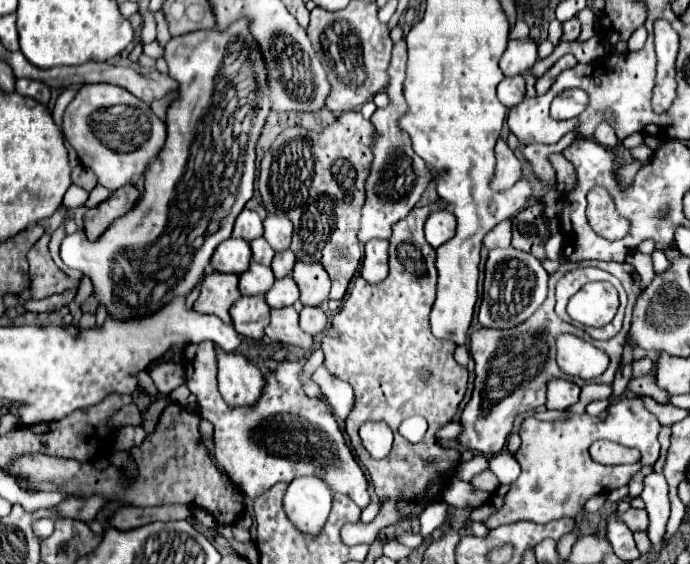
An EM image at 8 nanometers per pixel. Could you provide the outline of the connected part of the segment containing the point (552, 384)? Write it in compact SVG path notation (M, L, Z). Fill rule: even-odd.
M553 378L547 382L547 410L567 410L579 400L579 386L571 380Z

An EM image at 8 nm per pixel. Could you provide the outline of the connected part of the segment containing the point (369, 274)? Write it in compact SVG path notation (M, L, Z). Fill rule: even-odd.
M379 238L365 244L361 276L369 284L379 284L379 282L383 282L387 278L387 274L389 274L387 248L389 248L389 242L387 240L379 240Z

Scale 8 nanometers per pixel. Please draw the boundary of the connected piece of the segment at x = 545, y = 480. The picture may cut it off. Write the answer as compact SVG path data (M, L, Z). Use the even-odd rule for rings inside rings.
M639 396L617 398L607 406L607 410L601 416L589 416L587 412L583 412L553 422L541 422L533 416L525 418L519 430L523 444L515 454L517 462L521 464L521 476L509 486L503 498L503 506L497 510L497 514L489 516L483 524L489 530L493 530L501 524L513 524L519 520L545 524L565 516L575 518L591 496L629 484L629 480L641 470L643 464L657 462L661 450L657 440L659 430L659 420L645 408ZM595 440L611 440L621 446L637 448L643 458L639 464L631 466L597 464L587 454L589 446Z

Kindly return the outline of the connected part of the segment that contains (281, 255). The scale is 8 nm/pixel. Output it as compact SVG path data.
M283 250L275 254L275 262L271 264L271 270L275 274L275 278L283 278L289 276L291 270L295 266L295 254L291 250Z

